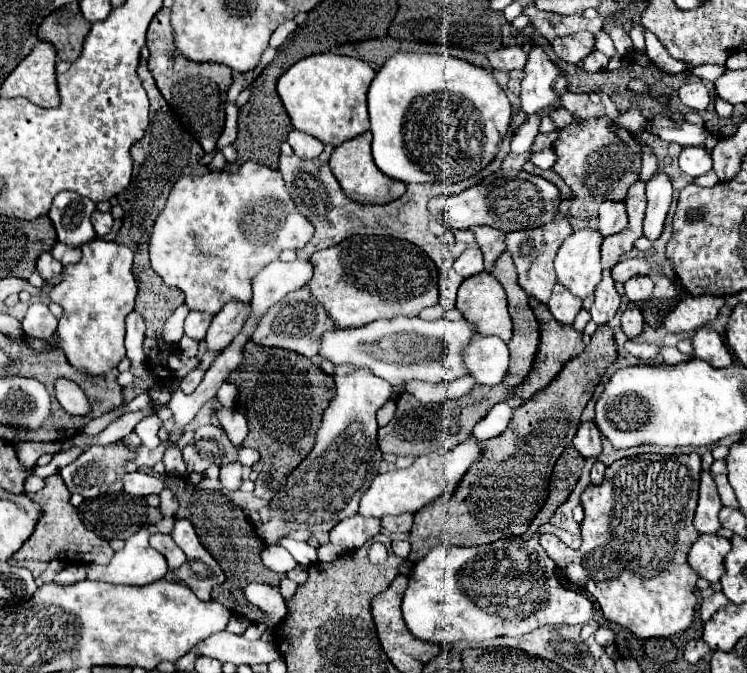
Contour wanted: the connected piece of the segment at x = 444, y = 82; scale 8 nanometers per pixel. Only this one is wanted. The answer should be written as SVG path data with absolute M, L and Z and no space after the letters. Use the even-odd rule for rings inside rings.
M396 53L382 65L368 89L368 113L374 135L372 157L384 175L406 185L436 181L458 183L478 175L494 161L510 125L512 105L488 69L442 53Z

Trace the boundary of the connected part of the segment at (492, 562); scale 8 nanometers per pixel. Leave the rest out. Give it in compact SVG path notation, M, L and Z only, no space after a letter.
M550 523L542 525L530 539L522 537L506 537L482 547L454 547L454 545L438 545L424 559L412 565L408 573L408 589L402 599L402 615L414 637L422 641L446 643L452 645L456 641L484 641L492 637L520 637L534 627L542 625L584 625L592 619L594 607L588 595L574 591L562 575L556 573L558 565L546 555L540 545L540 535L552 533L560 537L568 547L578 549L580 537L566 533Z

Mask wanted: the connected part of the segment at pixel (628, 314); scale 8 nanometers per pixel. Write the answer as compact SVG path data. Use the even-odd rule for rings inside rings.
M628 303L628 307L622 313L622 331L628 337L636 337L642 333L642 325L644 325L642 313L638 311L638 307L634 303Z

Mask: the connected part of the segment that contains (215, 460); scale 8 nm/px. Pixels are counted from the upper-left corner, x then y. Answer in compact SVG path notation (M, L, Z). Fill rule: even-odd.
M204 425L194 433L194 441L184 447L184 463L188 473L204 473L212 465L224 465L238 459L234 447L222 427Z

